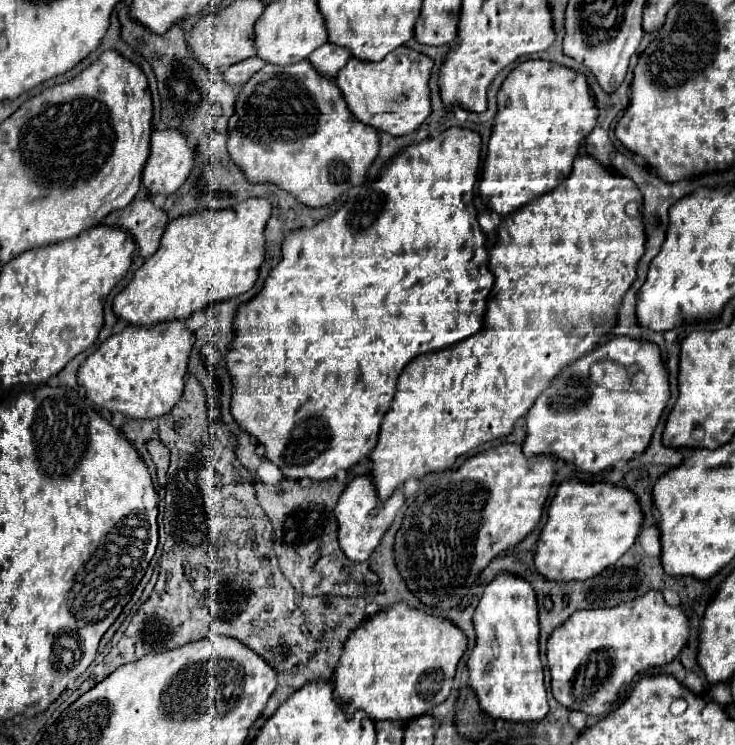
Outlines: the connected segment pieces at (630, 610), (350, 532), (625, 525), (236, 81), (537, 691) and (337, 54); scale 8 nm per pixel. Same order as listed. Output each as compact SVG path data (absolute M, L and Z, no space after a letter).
M648 590L644 596L616 608L580 610L548 638L546 660L552 676L552 694L568 710L604 716L622 686L628 686L648 668L676 660L686 640L688 618L684 610L668 606L658 590Z
M370 476L354 478L344 488L344 492L340 494L340 498L334 506L334 514L336 514L336 522L338 522L338 544L340 544L340 550L346 554L346 558L352 560L352 562L368 560L370 554L380 544L380 538L384 536L388 526L394 522L396 512L402 506L404 506L402 488L398 488L386 502L380 502Z
M566 480L558 486L548 506L548 520L534 550L534 566L548 580L572 582L594 578L632 548L640 524L642 510L638 498L626 488L604 482L584 484Z
M248 58L240 64L234 64L234 66L228 66L222 76L224 80L230 84L230 86L244 86L244 82L248 82L260 68L264 66L264 60L260 58Z
M498 574L484 588L472 622L476 630L476 646L466 664L470 670L468 686L474 690L480 710L494 720L510 720L524 724L544 720L548 714L548 700L544 688L544 670L538 654L538 608L530 582L516 578L514 574Z
M324 44L320 48L316 48L310 56L308 62L312 66L316 66L316 70L324 76L324 78L334 78L338 74L340 68L344 68L344 64L348 62L350 52L342 46L336 44Z

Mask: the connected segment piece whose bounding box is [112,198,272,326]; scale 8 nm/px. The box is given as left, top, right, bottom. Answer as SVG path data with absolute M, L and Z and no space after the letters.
M250 198L236 210L208 210L168 222L160 248L134 272L132 282L116 294L112 310L134 326L182 320L210 304L248 292L264 260L264 226L270 218L266 198Z

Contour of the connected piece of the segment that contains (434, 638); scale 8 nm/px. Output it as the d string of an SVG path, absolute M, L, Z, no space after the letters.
M404 602L390 606L370 618L366 618L354 632L352 638L344 644L344 658L340 658L340 666L332 676L334 684L334 698L340 702L342 710L352 716L362 712L366 718L378 720L412 720L424 714L430 714L434 706L442 704L454 680L454 672L458 660L466 650L466 636L464 632L454 626L450 620L424 614L422 610L408 608Z

